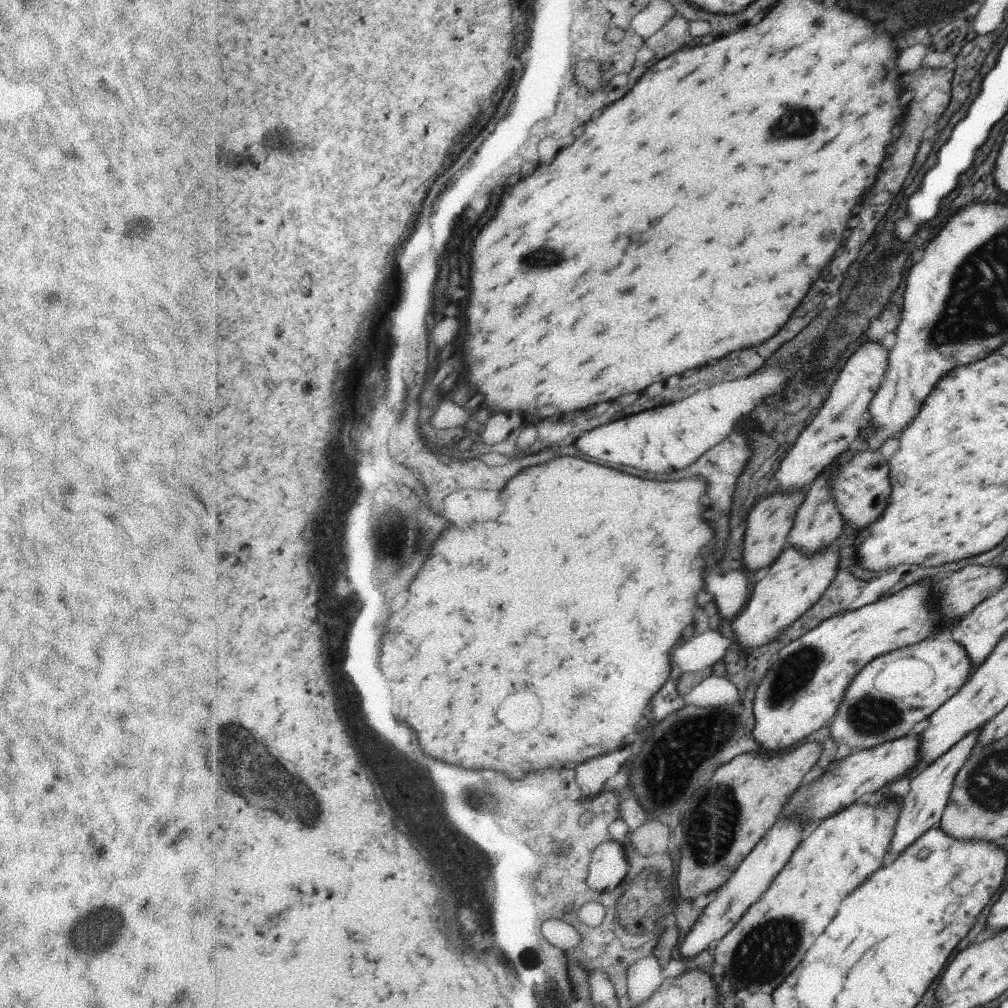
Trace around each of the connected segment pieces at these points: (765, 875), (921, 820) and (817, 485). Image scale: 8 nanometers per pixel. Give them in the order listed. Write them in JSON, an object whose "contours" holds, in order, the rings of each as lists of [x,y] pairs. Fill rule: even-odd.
{"contours":[[[[778,820],[778,828],[774,828],[774,832],[770,832],[770,836],[766,836],[766,840],[762,840],[762,844],[758,843],[757,847],[742,860],[742,864],[734,870],[730,880],[718,890],[718,896],[703,908],[700,918],[694,924],[694,932],[690,932],[690,936],[686,936],[686,940],[680,944],[679,952],[682,958],[694,958],[703,950],[713,947],[740,923],[744,918],[742,914],[749,910],[750,904],[757,903],[760,896],[764,896],[766,890],[770,890],[773,886],[770,880],[776,880],[774,876],[784,868],[788,860],[792,860],[790,854],[798,846],[800,834],[802,834],[800,824],[790,824],[790,822],[780,824]]],[[[984,726],[982,728],[978,728],[978,730],[972,730],[968,736],[964,736],[960,742],[956,742],[946,754],[942,754],[940,758],[936,758],[932,762],[932,764],[928,764],[928,766],[923,769],[918,770],[915,774],[912,774],[910,777],[910,792],[906,798],[904,798],[904,802],[902,802],[902,824],[898,824],[898,836],[894,836],[894,854],[900,854],[900,852],[904,852],[912,842],[916,842],[926,830],[930,830],[930,828],[934,828],[936,824],[942,820],[942,814],[944,814],[944,810],[946,810],[946,804],[948,804],[948,800],[950,800],[950,793],[956,778],[956,774],[969,756],[972,756],[974,749],[978,744],[978,738],[980,738],[980,732],[984,730]]],[[[818,476],[806,494],[802,512],[798,512],[798,524],[794,524],[794,540],[790,540],[790,546],[806,548],[806,556],[814,556],[832,546],[840,538],[844,526],[846,520],[830,496],[828,482],[824,476]]]]}

